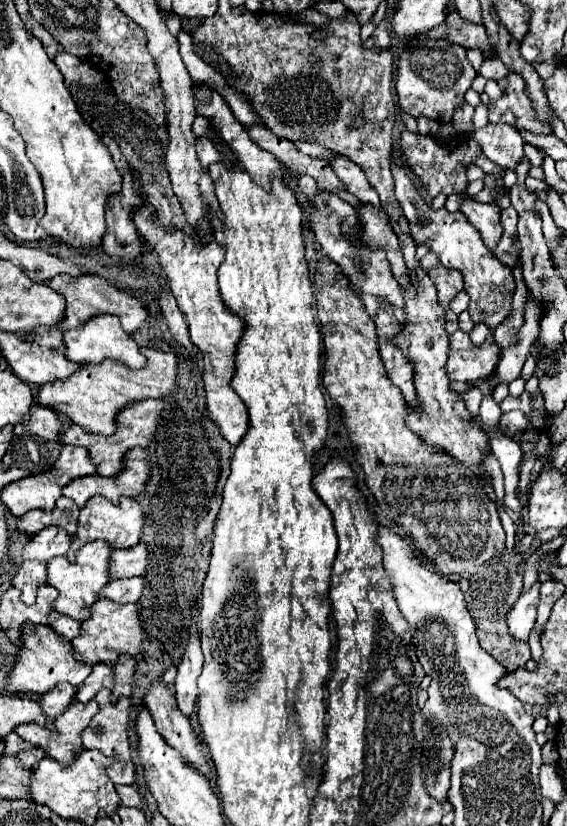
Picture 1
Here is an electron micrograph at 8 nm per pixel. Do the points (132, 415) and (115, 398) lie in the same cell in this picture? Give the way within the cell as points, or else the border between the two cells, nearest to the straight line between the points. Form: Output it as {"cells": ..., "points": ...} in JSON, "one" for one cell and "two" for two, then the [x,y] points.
{"cells":"two","points":[[93,432],[107,436],[113,435],[117,431],[117,416],[119,416],[119,412],[123,408],[126,408],[133,402],[149,398],[162,399]]}

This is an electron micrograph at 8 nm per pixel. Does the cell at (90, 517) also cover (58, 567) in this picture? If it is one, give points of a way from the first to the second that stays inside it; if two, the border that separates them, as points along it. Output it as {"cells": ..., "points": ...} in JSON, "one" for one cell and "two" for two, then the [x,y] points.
{"cells":"two","points":[[66,556],[69,562],[74,561],[74,553],[77,550],[80,550],[85,544],[98,539],[109,543],[109,546],[114,549]]}

